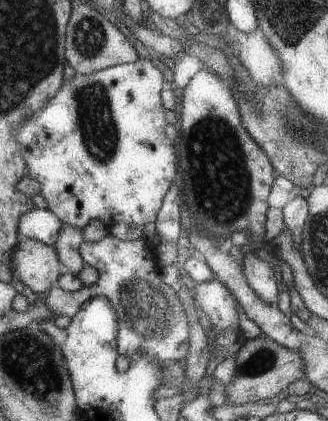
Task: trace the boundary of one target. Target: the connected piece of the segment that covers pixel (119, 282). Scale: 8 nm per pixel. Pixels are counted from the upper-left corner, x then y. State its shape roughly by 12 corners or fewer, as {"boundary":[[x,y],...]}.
{"boundary":[[143,237],[81,241],[92,285],[53,286],[42,301],[71,318],[105,297],[116,352],[184,360],[187,318],[149,270]]}

